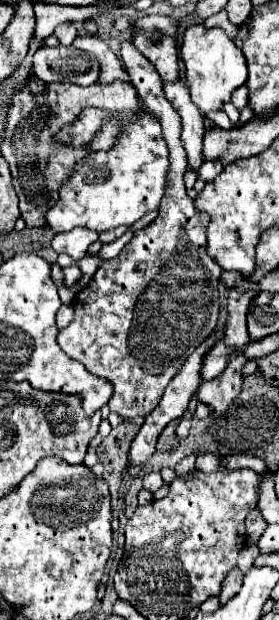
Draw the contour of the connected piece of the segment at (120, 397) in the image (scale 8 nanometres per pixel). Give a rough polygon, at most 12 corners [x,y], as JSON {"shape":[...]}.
{"shape":[[120,58],[170,150],[160,214],[74,296],[58,344],[148,416],[214,332],[222,268],[162,78]]}

